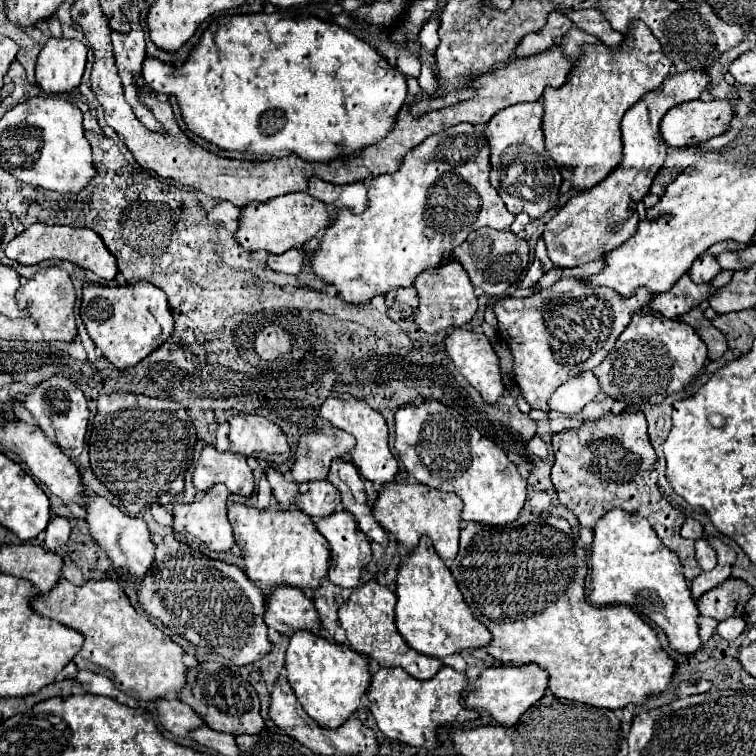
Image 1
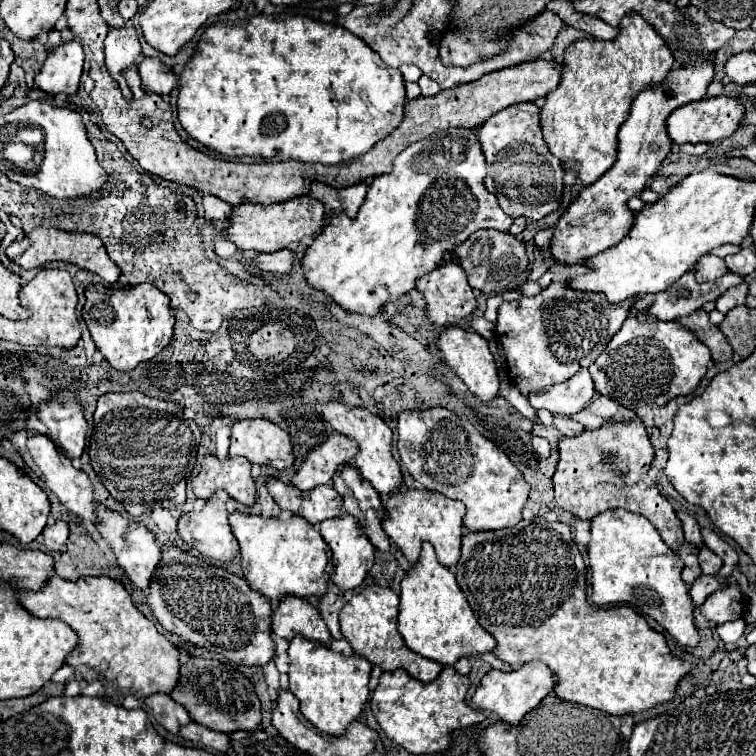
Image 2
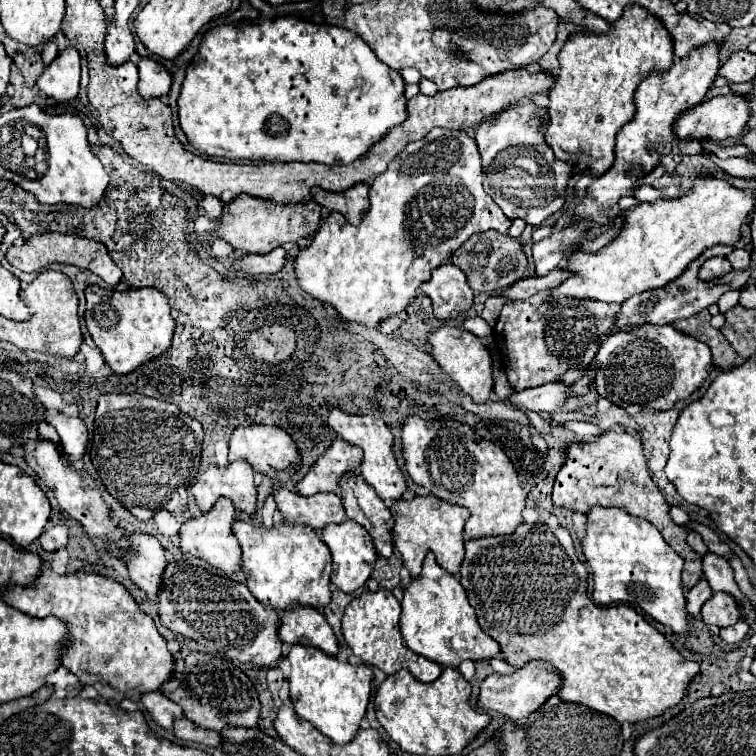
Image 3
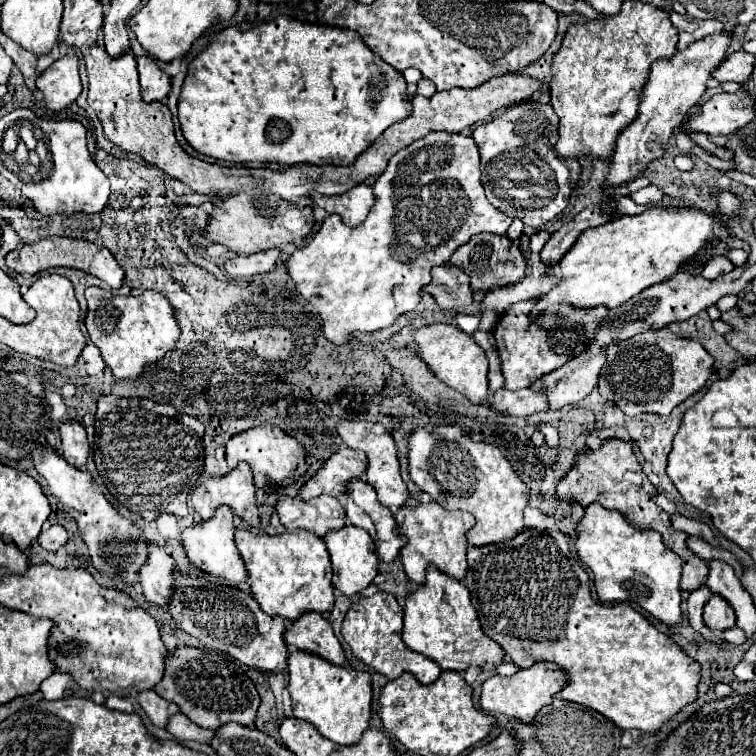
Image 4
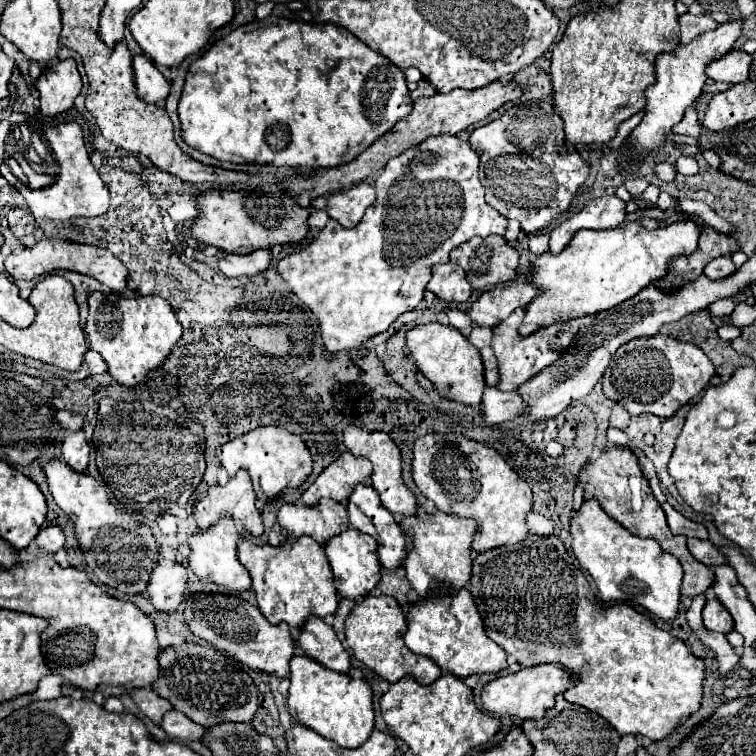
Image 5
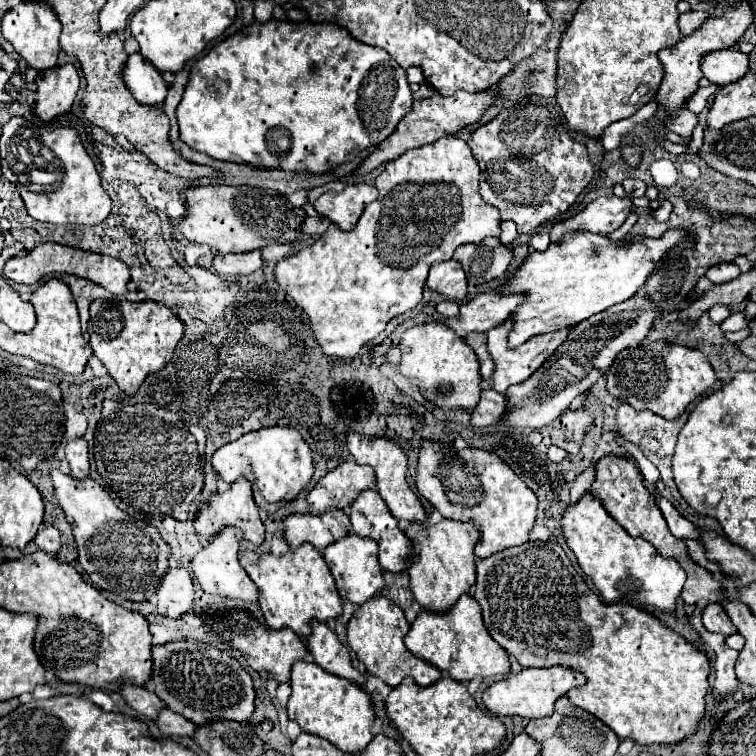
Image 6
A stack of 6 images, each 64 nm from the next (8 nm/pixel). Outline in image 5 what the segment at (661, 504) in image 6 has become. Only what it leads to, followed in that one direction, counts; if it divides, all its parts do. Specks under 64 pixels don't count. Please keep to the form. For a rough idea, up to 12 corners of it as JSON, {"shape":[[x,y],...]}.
{"shape":[[662,504],[670,530],[674,534],[708,540],[704,524],[692,522]]}

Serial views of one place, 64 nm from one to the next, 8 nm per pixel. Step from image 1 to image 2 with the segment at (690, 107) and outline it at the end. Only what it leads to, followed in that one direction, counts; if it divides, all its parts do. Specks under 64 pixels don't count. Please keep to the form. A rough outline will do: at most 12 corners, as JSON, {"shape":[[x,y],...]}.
{"shape":[[730,96],[676,108],[666,120],[674,144],[716,142],[740,126]]}

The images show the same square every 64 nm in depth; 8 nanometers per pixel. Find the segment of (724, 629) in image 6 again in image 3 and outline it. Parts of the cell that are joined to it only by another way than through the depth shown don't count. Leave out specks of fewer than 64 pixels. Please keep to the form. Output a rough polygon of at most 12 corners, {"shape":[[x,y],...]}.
{"shape":[[716,592],[702,606],[708,626],[732,626],[740,608],[732,594]]}

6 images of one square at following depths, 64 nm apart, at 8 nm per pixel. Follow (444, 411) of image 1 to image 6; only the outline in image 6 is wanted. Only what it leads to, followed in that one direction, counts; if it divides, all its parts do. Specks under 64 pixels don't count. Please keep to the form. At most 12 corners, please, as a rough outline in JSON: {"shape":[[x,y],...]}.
{"shape":[[424,440],[416,488],[478,526],[478,558],[528,542],[536,496],[496,452]]}

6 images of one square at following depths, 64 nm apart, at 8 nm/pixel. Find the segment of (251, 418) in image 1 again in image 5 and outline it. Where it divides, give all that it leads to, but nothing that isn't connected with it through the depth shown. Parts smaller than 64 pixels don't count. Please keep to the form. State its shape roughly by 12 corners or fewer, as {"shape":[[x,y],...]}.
{"shape":[[262,426],[226,442],[224,468],[246,468],[276,498],[312,472],[300,436]]}

